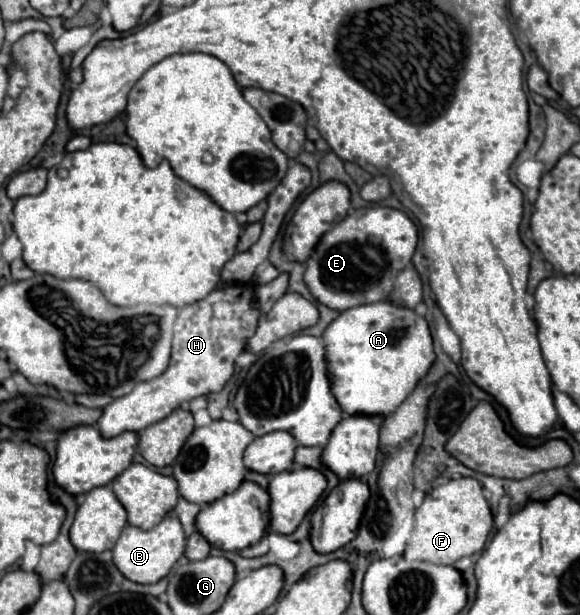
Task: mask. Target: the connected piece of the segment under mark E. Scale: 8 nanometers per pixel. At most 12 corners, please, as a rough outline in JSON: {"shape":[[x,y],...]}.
{"shape":[[353,210],[315,246],[305,284],[339,312],[387,300],[417,224]]}

